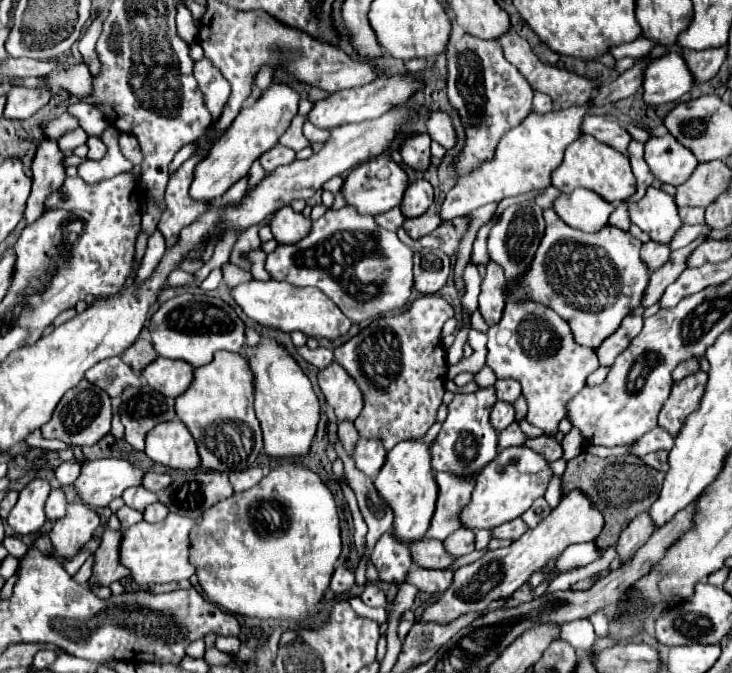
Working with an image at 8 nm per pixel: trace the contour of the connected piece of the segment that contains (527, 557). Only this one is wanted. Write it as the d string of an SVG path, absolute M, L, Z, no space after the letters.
M572 489L570 493L562 495L558 507L554 507L550 515L538 523L538 527L530 529L510 547L488 551L482 559L456 569L452 587L446 593L442 593L438 603L430 605L424 611L424 619L420 621L434 621L444 625L462 613L484 611L490 601L500 599L504 595L512 595L518 587L522 587L528 581L532 573L544 569L546 565L554 565L568 545L596 541L602 527L604 527L602 511L596 509L594 503L586 499L586 495L580 489Z

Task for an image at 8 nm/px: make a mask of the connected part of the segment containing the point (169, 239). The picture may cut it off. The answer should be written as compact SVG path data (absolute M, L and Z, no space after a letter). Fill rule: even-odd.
M208 151L190 157L170 175L170 181L166 187L166 211L162 213L162 219L158 223L158 229L162 231L168 247L176 243L180 229L190 225L198 215L202 215L208 209L208 203L190 201L190 195L188 195L188 187L194 179L194 167L206 157L206 153Z

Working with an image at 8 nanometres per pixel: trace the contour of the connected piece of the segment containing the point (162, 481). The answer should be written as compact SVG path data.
M148 471L146 475L144 475L144 487L148 489L148 491L152 491L152 493L160 493L162 489L166 489L166 485L170 485L170 481L172 481L172 477L168 475L168 473L154 473L154 471Z

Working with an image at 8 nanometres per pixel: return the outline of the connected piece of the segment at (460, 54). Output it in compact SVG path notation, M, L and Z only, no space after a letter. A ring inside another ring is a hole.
M464 33L456 45L456 51L448 51L448 99L450 103L458 109L462 125L466 129L466 147L464 151L456 157L454 165L458 169L460 175L476 169L482 161L490 159L494 153L494 147L498 145L500 137L516 127L530 111L532 107L532 89L528 85L528 81L522 77L522 73L518 73L518 69L514 69L514 65L510 65L510 61L506 61L502 47L498 45L496 39L478 39L478 37L470 37L468 33Z

